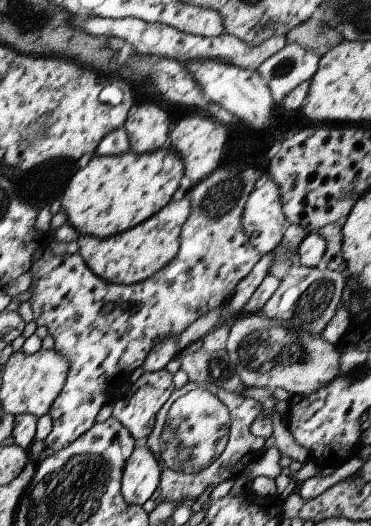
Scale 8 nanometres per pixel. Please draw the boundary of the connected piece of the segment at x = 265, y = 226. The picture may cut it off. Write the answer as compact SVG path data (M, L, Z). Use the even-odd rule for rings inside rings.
M267 180L250 193L240 223L248 243L263 256L282 241L282 229L286 220L280 201L280 187L274 180Z

